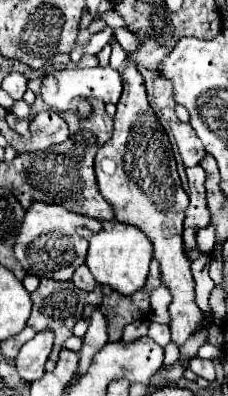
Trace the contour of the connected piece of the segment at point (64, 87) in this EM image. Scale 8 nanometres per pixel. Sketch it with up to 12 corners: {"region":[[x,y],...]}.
{"region":[[106,68],[52,70],[42,100],[58,112],[80,100],[116,104],[122,78]]}

